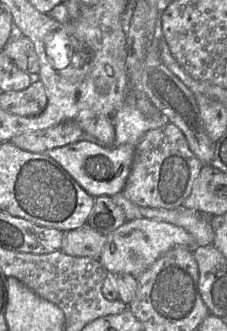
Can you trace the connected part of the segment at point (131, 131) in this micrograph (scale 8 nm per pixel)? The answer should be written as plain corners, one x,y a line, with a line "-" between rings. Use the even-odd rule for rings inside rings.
130,88
126,97
125,104
111,117
111,121
115,129
113,146
132,144
135,145
135,148
147,131
169,123
165,115
162,115
162,117
146,117
136,106
132,88

